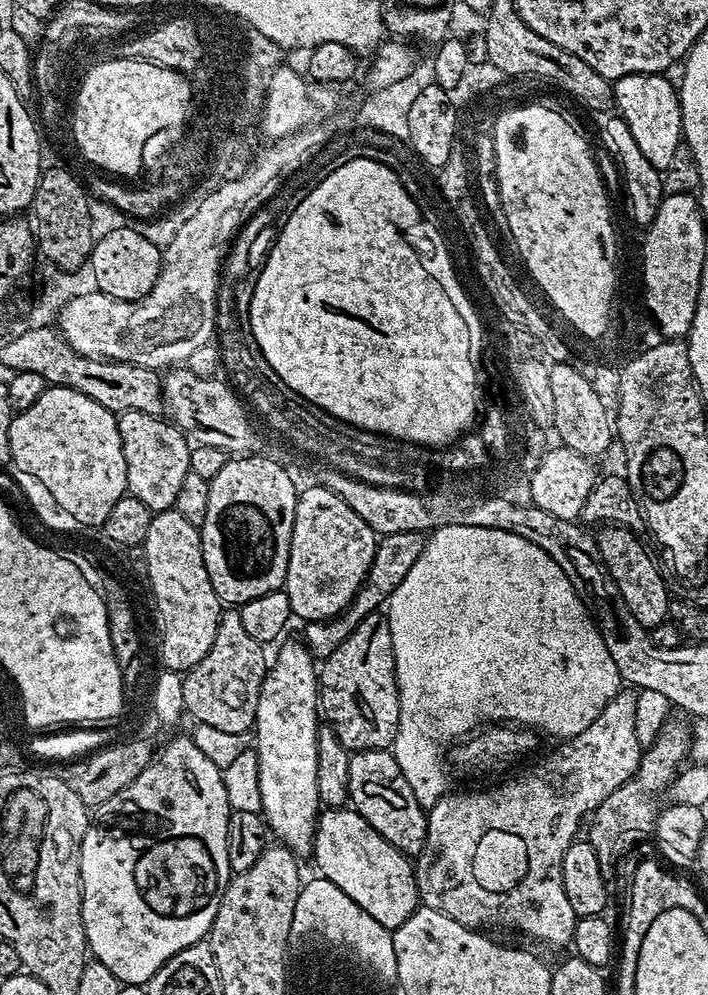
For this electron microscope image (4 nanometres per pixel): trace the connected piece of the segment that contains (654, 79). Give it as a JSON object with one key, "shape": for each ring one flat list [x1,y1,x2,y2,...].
{"shape":[[630,74,614,81,614,108,620,117,630,126,630,135,634,143,640,147,642,154,650,162,650,166,663,169,669,165,675,151,682,143,684,135,684,123,682,122,682,110,680,109,680,94,675,83,668,81,664,74]]}

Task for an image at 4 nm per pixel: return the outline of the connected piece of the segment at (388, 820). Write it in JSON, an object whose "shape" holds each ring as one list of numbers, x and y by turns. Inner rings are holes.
{"shape":[[366,749,361,752,353,752,349,758,349,782,348,799,351,807,390,846,404,853,409,858,420,855,426,842,426,830,428,829,428,813,426,809,414,798,414,789,410,782,402,774,402,769,394,759,391,751,385,749]]}

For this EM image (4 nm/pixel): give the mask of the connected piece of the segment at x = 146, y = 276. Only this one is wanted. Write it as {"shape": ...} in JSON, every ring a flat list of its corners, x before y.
{"shape":[[112,228,92,245,90,269,95,291,119,300,143,300,160,273,161,245,132,228]]}

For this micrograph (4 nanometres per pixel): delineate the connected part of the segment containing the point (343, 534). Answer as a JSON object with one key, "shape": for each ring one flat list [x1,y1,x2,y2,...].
{"shape":[[311,487,296,497,290,558,282,589,290,598,293,617,300,622,331,620,352,603,354,594,364,586,378,543,376,531,366,526,338,494]]}

